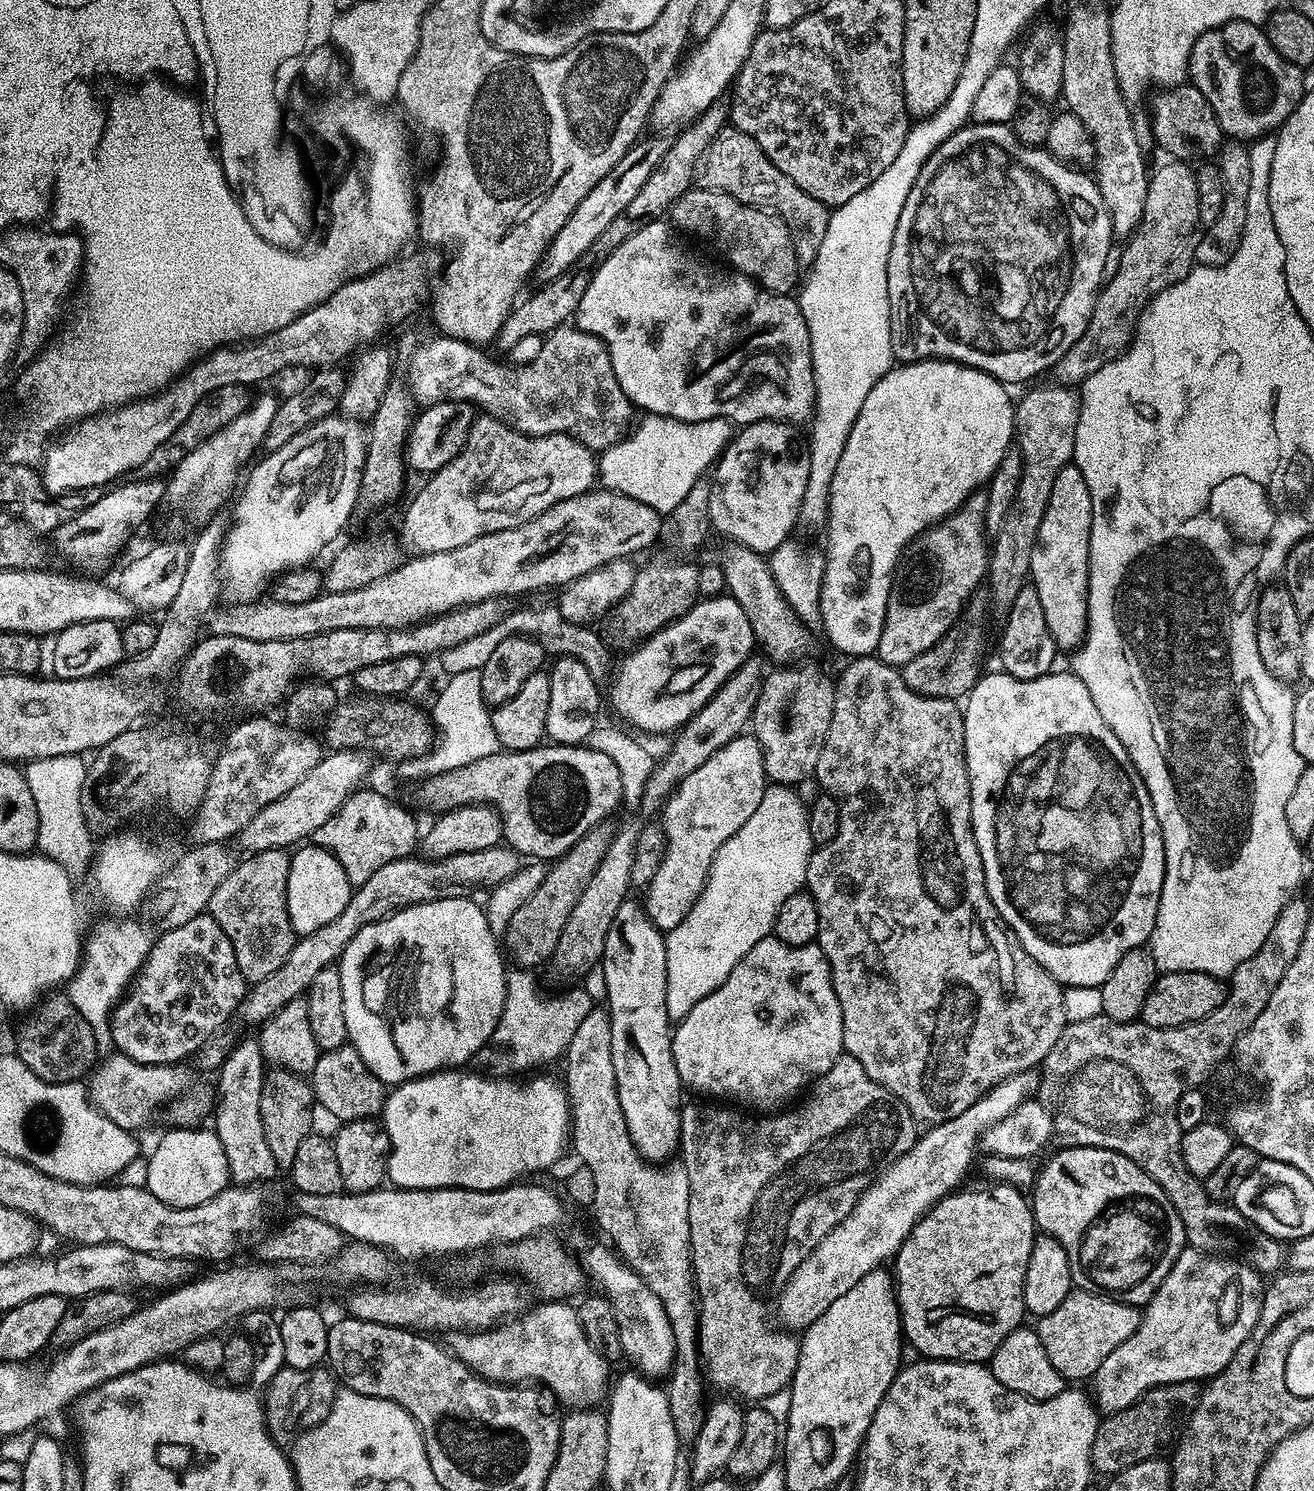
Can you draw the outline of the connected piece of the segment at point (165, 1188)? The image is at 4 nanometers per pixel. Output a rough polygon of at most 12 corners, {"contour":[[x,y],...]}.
{"contour":[[176,1126],[147,1157],[148,1192],[175,1208],[229,1187],[224,1147]]}

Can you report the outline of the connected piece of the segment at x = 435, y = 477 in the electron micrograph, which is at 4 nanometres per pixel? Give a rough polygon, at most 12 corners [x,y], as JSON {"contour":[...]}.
{"contour":[[492,414],[398,536],[430,556],[589,491],[598,456]]}

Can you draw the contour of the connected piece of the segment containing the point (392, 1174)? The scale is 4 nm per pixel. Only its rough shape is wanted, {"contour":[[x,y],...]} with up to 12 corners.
{"contour":[[441,1070],[387,1093],[386,1176],[493,1192],[570,1144],[548,1076]]}

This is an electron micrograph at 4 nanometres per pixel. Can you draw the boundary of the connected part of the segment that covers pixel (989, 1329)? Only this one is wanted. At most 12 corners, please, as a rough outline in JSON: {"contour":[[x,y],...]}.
{"contour":[[1009,1184],[953,1191],[894,1263],[905,1341],[991,1361],[1038,1229]]}

